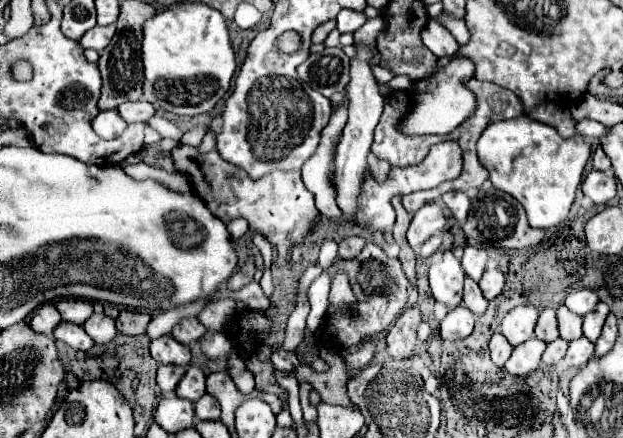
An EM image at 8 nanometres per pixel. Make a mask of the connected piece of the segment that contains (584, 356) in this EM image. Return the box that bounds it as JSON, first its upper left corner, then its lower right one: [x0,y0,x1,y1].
[565,337,593,367]

